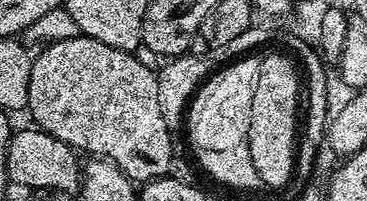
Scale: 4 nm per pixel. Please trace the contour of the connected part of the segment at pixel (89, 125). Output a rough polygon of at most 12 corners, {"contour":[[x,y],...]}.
{"contour":[[71,35],[35,53],[31,123],[134,182],[173,133],[139,55]]}

